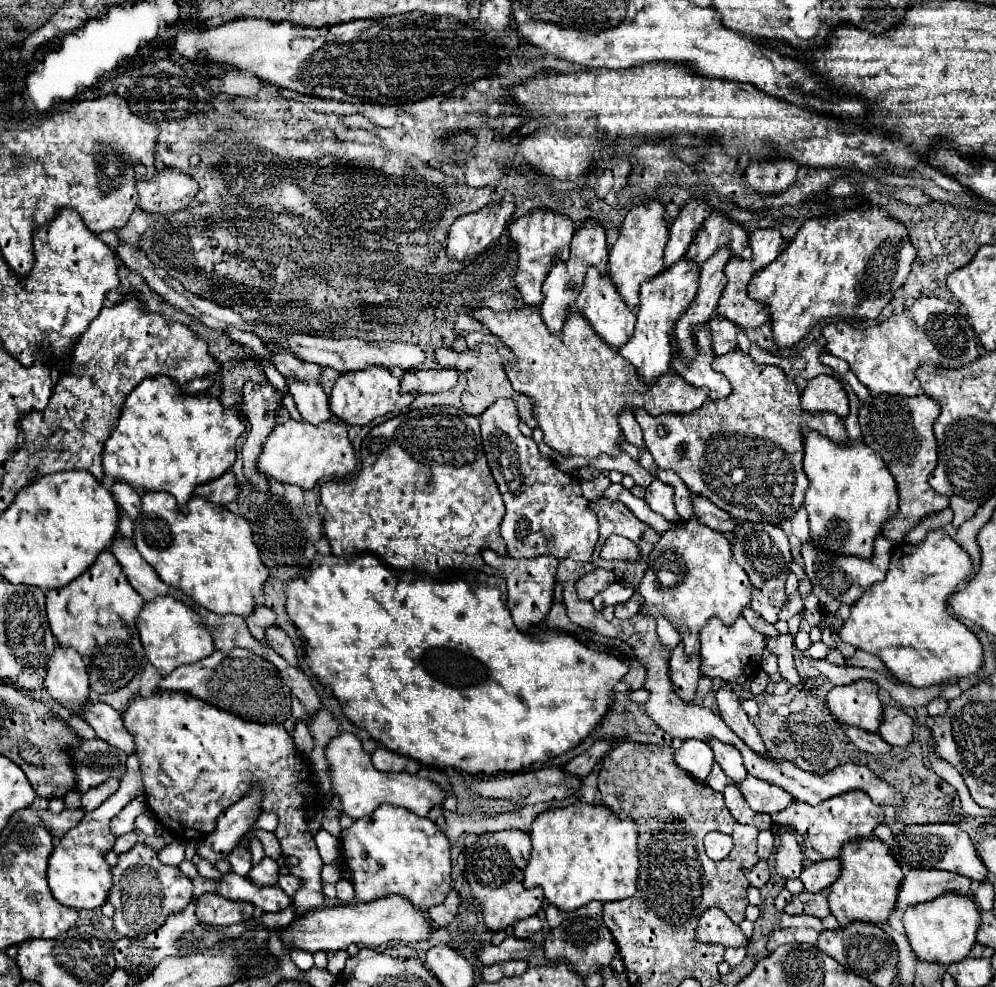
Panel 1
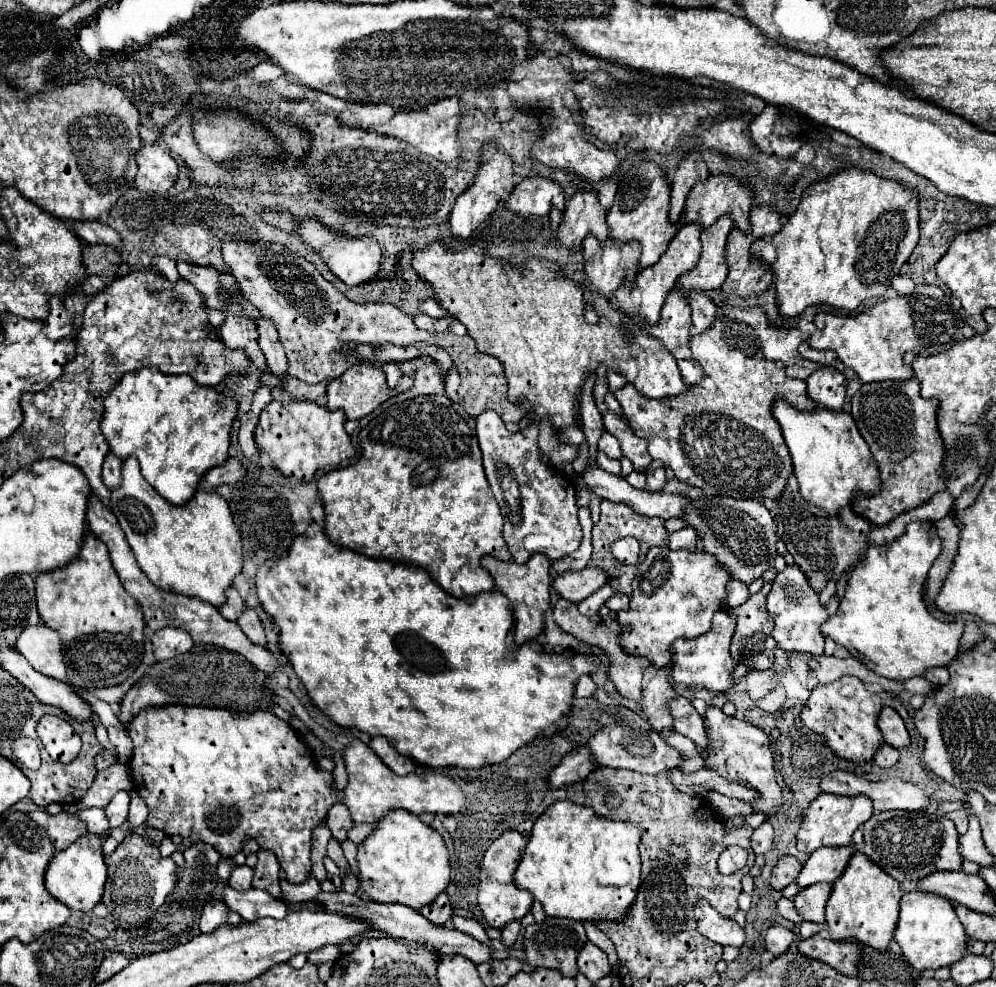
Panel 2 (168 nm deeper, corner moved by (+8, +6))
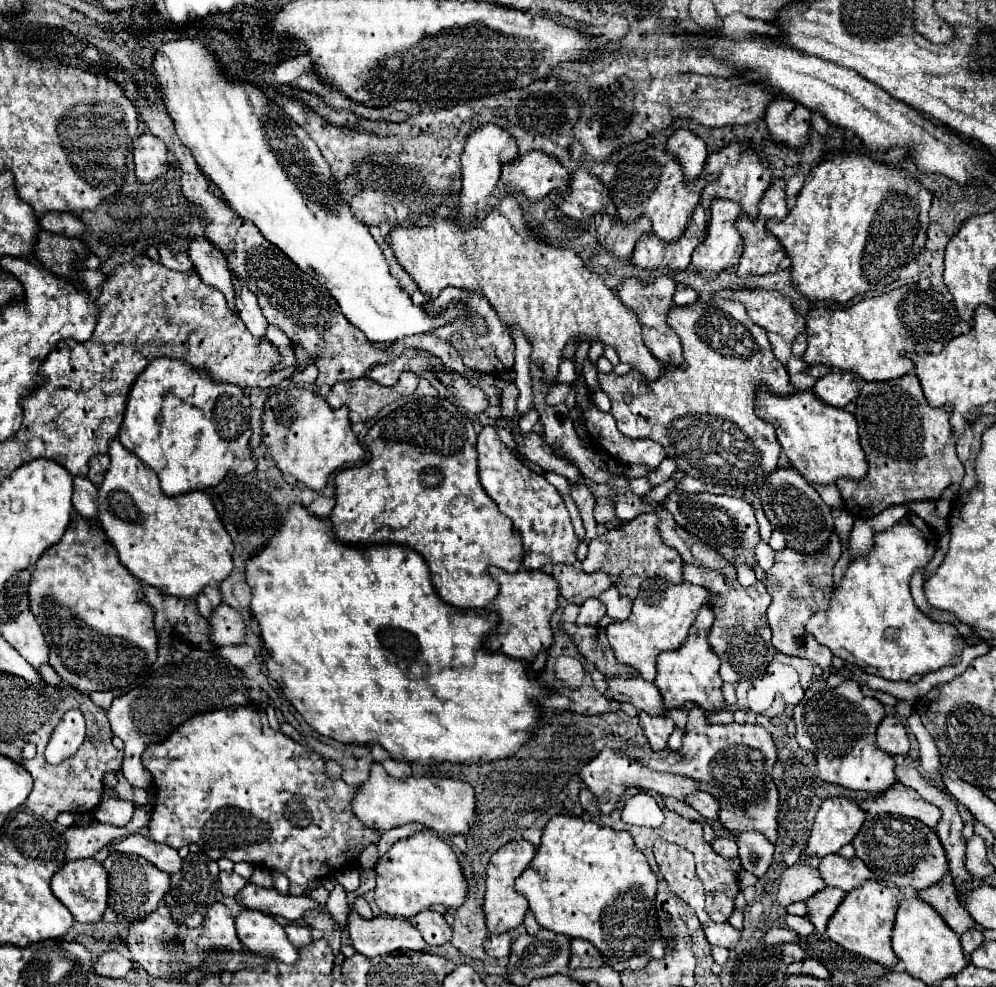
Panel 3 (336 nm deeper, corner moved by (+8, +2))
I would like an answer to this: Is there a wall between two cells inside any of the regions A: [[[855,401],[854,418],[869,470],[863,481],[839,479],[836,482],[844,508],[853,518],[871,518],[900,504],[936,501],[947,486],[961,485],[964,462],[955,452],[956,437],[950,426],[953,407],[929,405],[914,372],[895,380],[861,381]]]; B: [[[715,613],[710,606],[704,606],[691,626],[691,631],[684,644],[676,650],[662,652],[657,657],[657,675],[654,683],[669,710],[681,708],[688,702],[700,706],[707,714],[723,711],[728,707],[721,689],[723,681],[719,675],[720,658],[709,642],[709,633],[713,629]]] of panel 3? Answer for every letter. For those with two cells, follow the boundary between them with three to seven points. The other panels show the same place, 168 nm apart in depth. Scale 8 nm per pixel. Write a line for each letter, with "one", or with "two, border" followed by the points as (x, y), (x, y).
A: one
B: one

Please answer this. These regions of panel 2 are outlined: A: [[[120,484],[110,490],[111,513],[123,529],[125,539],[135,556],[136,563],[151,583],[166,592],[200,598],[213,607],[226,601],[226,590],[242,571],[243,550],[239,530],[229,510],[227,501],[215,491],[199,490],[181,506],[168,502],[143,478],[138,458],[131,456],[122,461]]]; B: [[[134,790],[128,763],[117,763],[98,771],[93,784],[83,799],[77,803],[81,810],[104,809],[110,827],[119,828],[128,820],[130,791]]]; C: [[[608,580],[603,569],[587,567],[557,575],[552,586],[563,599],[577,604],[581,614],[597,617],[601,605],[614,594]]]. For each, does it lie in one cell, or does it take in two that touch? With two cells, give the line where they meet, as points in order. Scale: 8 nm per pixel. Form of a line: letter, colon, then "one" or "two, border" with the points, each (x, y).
A: one
B: two, border (129, 791), (118, 790), (103, 808)
C: two, border (607, 584), (605, 583), (576, 603)

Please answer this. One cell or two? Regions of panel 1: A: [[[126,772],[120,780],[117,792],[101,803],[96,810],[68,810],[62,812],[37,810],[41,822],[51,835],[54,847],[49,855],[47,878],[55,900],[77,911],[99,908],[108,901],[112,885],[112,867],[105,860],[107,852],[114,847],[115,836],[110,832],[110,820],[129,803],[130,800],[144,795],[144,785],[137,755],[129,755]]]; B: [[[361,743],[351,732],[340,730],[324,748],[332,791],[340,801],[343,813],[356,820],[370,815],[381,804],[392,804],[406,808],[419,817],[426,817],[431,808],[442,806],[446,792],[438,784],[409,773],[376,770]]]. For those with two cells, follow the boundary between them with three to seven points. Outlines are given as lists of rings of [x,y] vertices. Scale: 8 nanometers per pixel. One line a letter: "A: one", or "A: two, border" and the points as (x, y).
A: two, border (84, 811), (83, 817), (55, 844)
B: one

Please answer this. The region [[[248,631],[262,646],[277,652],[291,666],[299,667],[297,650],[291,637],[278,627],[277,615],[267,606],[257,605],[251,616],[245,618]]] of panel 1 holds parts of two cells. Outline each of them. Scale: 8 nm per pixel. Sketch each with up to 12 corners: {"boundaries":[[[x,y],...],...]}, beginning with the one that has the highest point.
{"boundaries":[[[257,605],[245,618],[251,635],[269,649],[266,631],[278,627],[275,612]],[[269,627],[269,650],[291,666],[299,667],[291,637],[280,627]]]}

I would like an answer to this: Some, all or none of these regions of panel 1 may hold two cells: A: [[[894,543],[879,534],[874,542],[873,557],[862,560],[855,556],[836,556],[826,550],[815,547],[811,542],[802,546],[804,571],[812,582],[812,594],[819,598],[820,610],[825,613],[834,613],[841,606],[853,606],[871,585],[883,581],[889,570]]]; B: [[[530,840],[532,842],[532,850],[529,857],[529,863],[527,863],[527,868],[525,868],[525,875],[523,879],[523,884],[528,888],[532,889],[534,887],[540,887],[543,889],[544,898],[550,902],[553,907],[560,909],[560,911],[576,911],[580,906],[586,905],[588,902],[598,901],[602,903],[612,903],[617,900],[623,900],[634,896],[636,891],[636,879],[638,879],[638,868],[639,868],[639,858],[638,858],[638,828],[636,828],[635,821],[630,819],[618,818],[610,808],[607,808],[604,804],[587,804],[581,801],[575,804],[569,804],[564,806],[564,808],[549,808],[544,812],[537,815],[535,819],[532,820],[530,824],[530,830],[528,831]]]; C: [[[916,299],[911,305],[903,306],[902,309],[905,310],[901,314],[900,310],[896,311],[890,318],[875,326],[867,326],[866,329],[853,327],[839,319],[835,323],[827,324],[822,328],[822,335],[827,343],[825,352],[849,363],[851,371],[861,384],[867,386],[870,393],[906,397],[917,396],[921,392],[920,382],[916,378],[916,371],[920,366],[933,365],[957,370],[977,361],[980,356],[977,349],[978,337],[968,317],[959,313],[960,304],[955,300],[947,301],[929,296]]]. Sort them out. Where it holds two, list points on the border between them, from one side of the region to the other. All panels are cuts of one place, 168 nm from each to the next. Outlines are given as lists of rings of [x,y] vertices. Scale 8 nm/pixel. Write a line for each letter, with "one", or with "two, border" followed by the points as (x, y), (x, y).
A: one
B: one
C: one

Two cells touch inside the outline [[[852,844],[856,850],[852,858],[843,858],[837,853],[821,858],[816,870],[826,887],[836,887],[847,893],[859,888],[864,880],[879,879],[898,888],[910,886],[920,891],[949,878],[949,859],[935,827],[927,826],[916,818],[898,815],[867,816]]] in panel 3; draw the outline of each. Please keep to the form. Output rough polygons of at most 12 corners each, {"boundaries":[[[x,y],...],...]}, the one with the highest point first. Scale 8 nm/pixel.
{"boundaries":[[[867,816],[852,844],[876,879],[920,891],[949,878],[935,827]],[[857,855],[821,858],[816,870],[826,887],[845,893],[876,879]]]}

